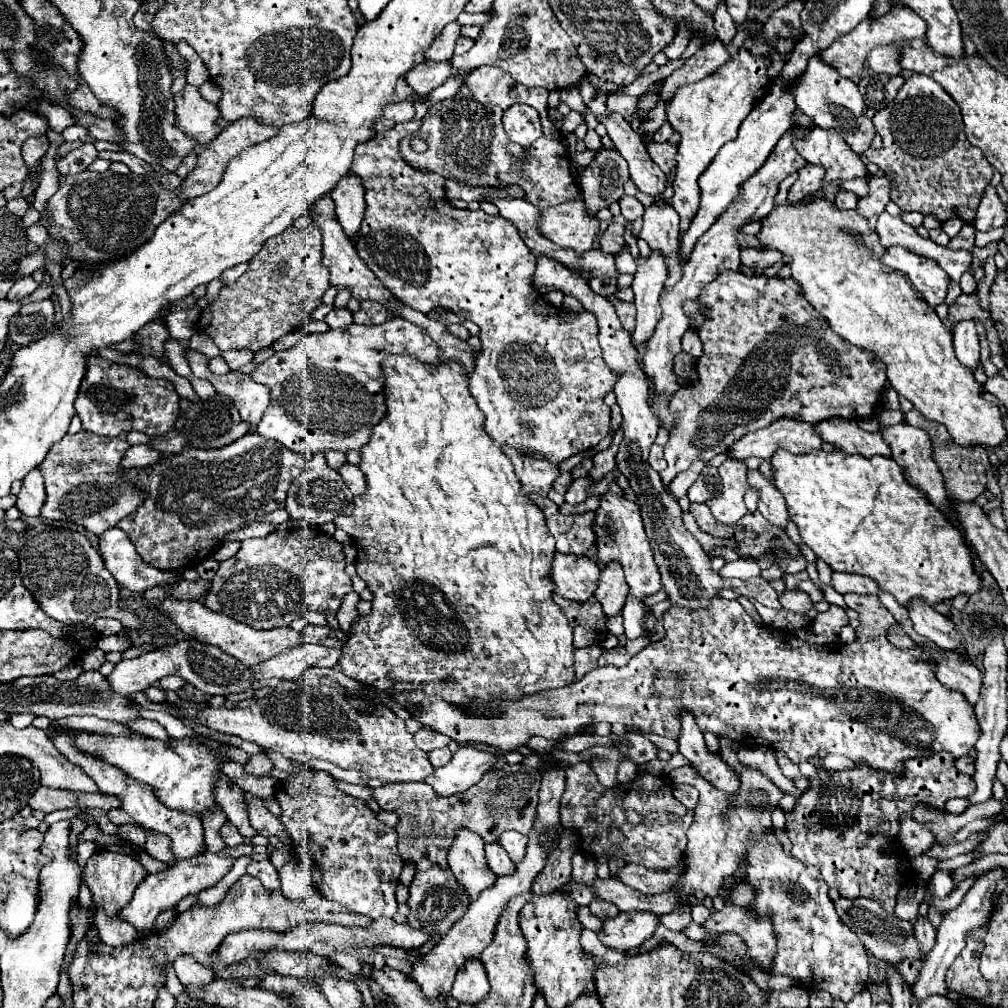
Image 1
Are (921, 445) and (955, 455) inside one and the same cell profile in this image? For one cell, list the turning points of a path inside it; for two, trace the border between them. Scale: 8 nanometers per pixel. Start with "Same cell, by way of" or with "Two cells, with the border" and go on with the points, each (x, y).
Two cells, with the border (904, 421), (911, 426), (921, 428), (922, 431), (929, 434), (933, 445), (933, 458), (936, 460), (937, 466), (943, 475), (944, 485), (950, 499)

